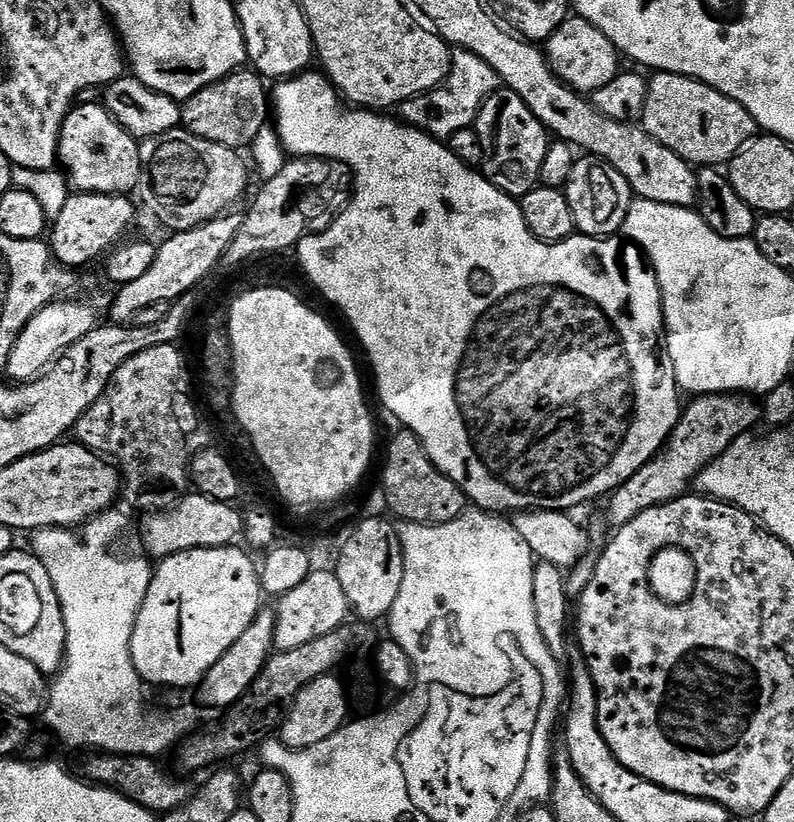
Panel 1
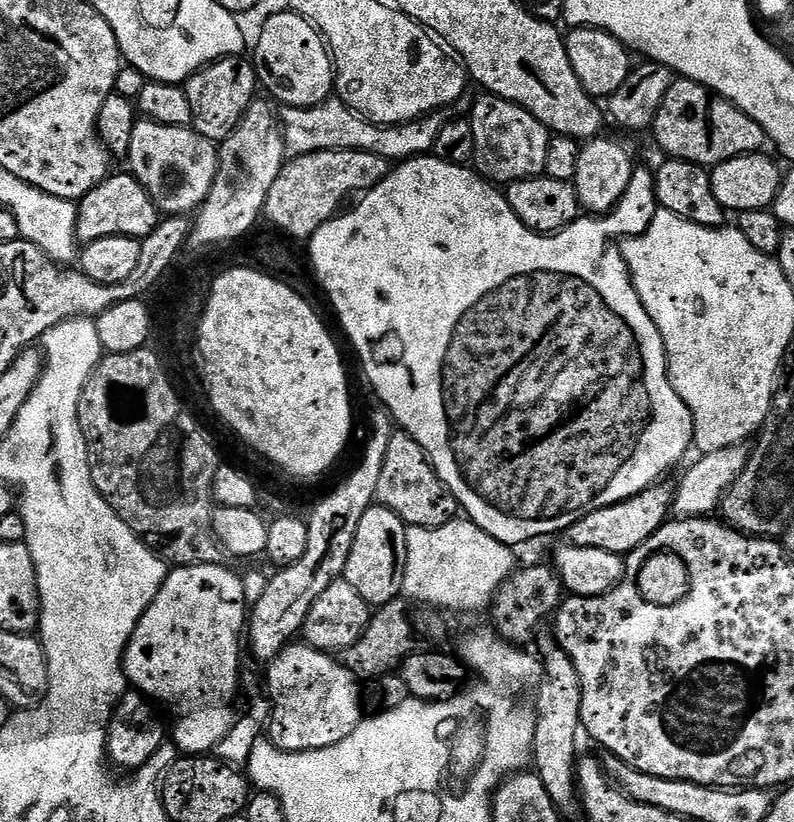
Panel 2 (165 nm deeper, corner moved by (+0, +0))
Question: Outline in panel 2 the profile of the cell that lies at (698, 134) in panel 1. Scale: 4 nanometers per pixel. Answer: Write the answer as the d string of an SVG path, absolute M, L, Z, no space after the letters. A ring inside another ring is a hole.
M683 78L673 79L670 90L666 90L666 98L662 98L662 106L656 115L655 132L661 150L668 152L664 154L701 166L715 166L735 156L743 156L745 152L759 152L766 144L762 126L758 126L758 122L754 122L754 118L745 114L737 104L731 104L726 97L719 96L705 84Z

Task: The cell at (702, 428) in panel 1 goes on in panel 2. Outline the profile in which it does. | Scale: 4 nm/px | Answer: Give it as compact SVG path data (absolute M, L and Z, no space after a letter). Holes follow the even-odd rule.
M657 482L644 492L639 492L634 498L623 500L621 504L606 506L602 510L594 510L594 514L586 514L586 518L574 522L574 526L568 528L566 533L567 543L574 546L590 546L598 550L610 550L610 554L618 554L619 556L633 552L638 546L642 546L642 542L646 542L646 538L650 538L650 534L654 534L670 519L670 513L673 511L674 492L671 487L668 489L666 485L667 483Z

